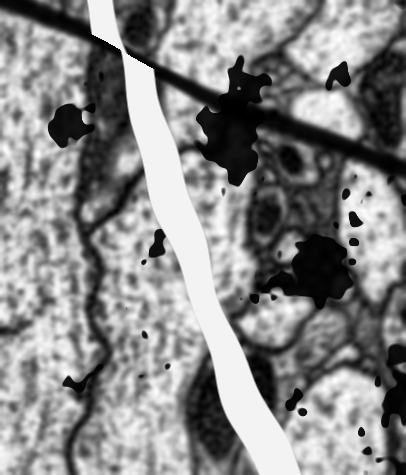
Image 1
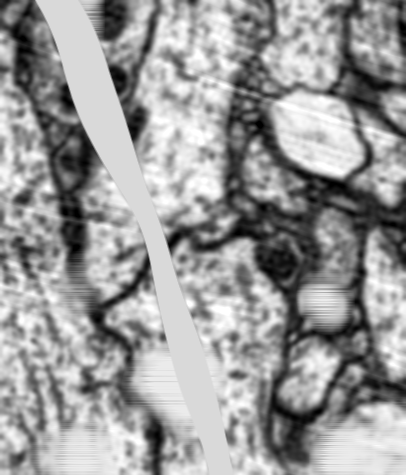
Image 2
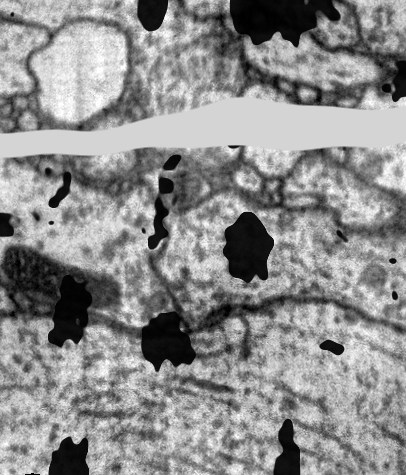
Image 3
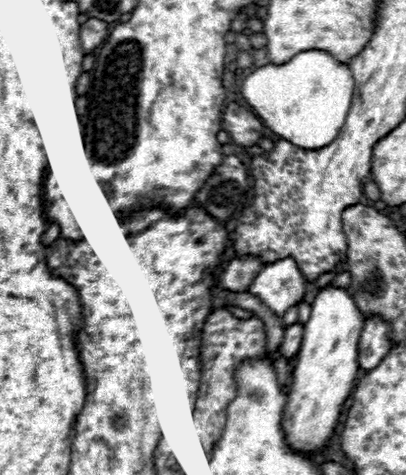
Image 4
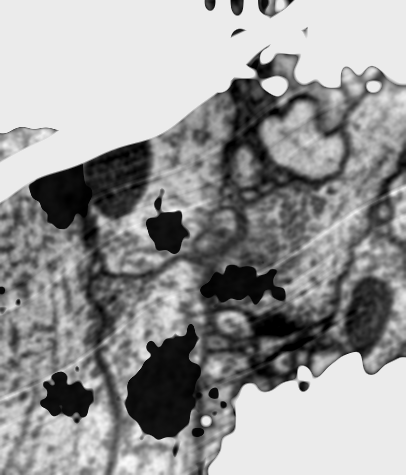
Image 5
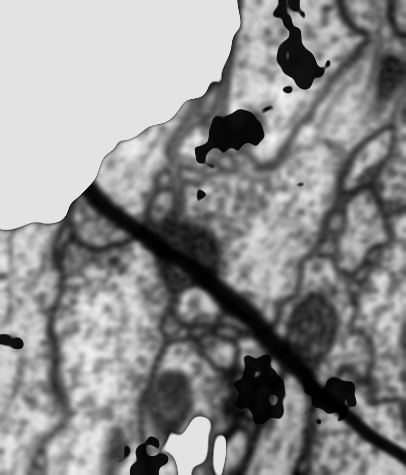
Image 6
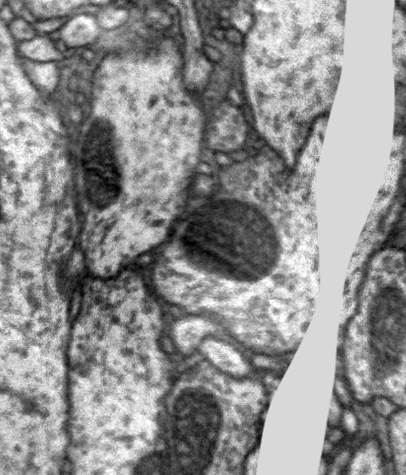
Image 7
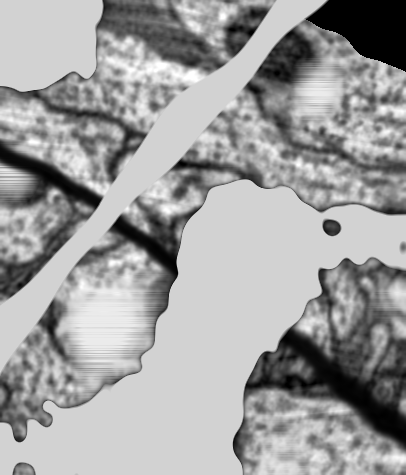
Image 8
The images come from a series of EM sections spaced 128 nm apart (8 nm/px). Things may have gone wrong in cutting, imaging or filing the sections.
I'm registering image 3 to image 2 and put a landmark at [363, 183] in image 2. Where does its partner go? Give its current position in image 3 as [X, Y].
[143, 42]

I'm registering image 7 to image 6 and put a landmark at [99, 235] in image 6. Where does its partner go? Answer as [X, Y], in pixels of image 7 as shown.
[104, 256]

